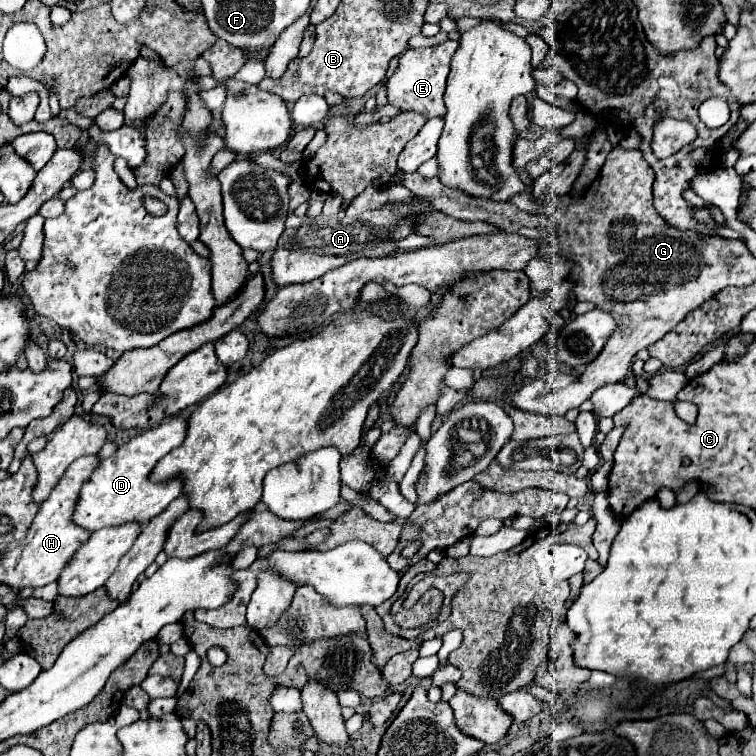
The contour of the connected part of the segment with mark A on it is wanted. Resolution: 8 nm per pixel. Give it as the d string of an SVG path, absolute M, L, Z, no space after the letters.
M381 207L367 211L361 219L309 219L289 215L285 231L281 233L279 245L271 257L273 283L285 287L291 283L307 283L319 279L331 269L337 269L359 257L387 257L397 251L395 243L413 233L415 215L407 215L407 207Z

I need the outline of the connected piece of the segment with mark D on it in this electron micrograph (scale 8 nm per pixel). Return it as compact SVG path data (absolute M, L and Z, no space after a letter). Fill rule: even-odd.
M171 417L165 423L161 423L155 429L149 429L137 437L133 437L129 443L117 449L113 459L105 459L99 463L95 473L91 475L89 481L83 483L83 489L79 493L79 501L73 511L73 521L75 525L87 529L87 531L97 531L103 527L115 527L123 525L127 521L135 521L145 525L167 505L179 497L181 493L181 483L177 479L167 481L167 483L153 483L149 479L149 473L157 465L159 459L163 459L171 449L179 447L185 439L185 419Z

